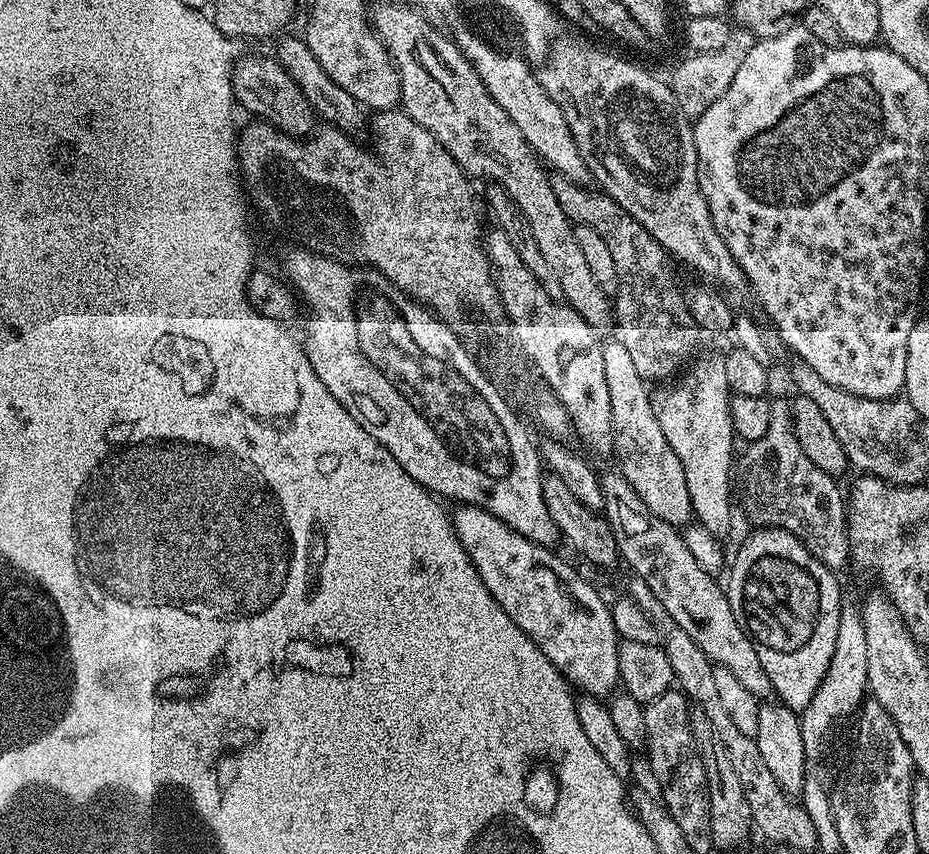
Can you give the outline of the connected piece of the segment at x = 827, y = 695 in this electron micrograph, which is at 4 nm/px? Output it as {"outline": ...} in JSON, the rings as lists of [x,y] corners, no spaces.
{"outline":[[[848,598],[841,599],[840,602],[840,621],[838,622],[838,642],[834,650],[834,658],[831,668],[826,672],[826,678],[818,690],[818,694],[812,699],[812,704],[800,716],[802,726],[802,742],[806,746],[806,754],[809,758],[815,757],[816,752],[820,752],[828,744],[828,739],[836,732],[836,716],[855,717],[860,711],[861,704],[866,699],[868,692],[868,671],[866,670],[866,626],[862,615],[862,608],[859,603]]]}

